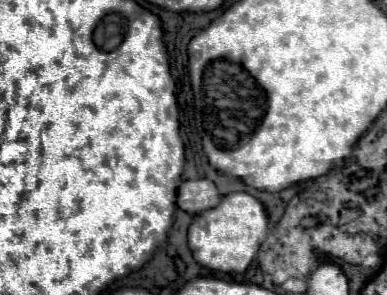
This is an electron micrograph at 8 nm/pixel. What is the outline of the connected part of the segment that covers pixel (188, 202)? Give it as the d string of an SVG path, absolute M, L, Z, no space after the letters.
M210 179L182 181L178 187L178 207L190 215L212 209L220 203L220 193Z

